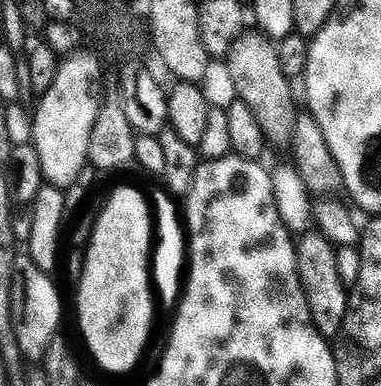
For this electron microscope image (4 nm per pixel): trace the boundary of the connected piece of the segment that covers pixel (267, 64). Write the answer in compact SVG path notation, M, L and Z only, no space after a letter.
M246 31L231 47L227 63L230 63L229 77L237 92L234 94L251 107L251 115L255 115L255 123L259 123L259 131L265 140L274 150L285 149L288 145L290 148L297 136L299 108L293 102L293 89L289 86L292 85L291 79L279 63L276 44L260 31Z

